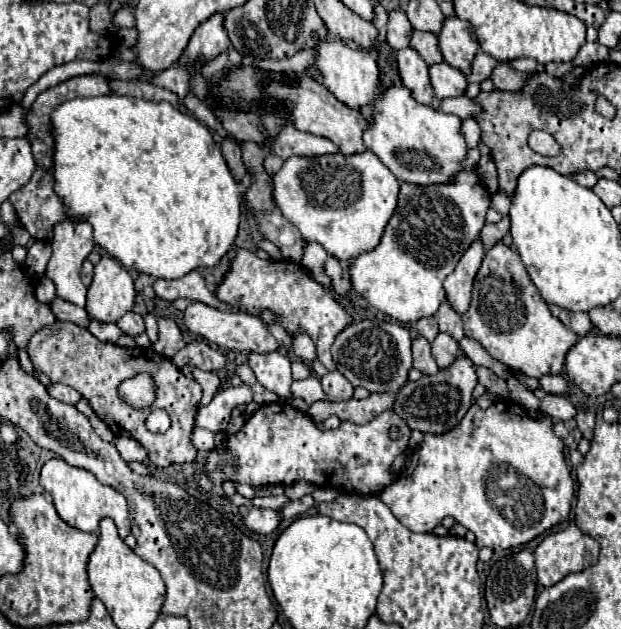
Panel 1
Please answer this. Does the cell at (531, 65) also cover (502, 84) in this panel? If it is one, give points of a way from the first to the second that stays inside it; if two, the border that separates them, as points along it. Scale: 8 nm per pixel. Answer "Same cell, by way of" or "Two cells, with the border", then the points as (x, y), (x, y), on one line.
Two cells, with the border (506, 62), (508, 65), (510, 65), (511, 68), (514, 68), (515, 70), (521, 72), (534, 73)

